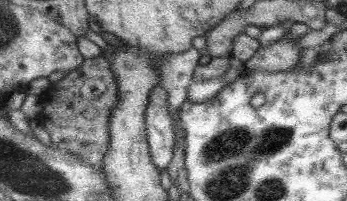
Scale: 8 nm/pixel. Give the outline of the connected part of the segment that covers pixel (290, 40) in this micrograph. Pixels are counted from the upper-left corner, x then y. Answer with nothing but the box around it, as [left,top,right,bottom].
[244,23,310,71]

